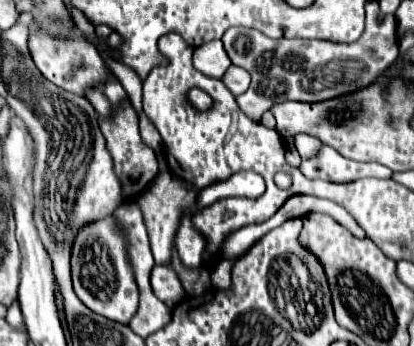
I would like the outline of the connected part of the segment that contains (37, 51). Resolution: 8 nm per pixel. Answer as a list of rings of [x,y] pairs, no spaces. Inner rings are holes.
[[[32,26],[28,38],[28,50],[36,68],[42,72],[46,80],[80,96],[84,96],[84,90],[90,86],[102,86],[102,80],[110,74],[110,70],[98,56],[96,46],[90,42],[82,42],[82,38],[74,38],[74,42],[62,42],[62,38],[54,40],[50,38],[50,34],[42,34],[42,30],[34,30]]]

